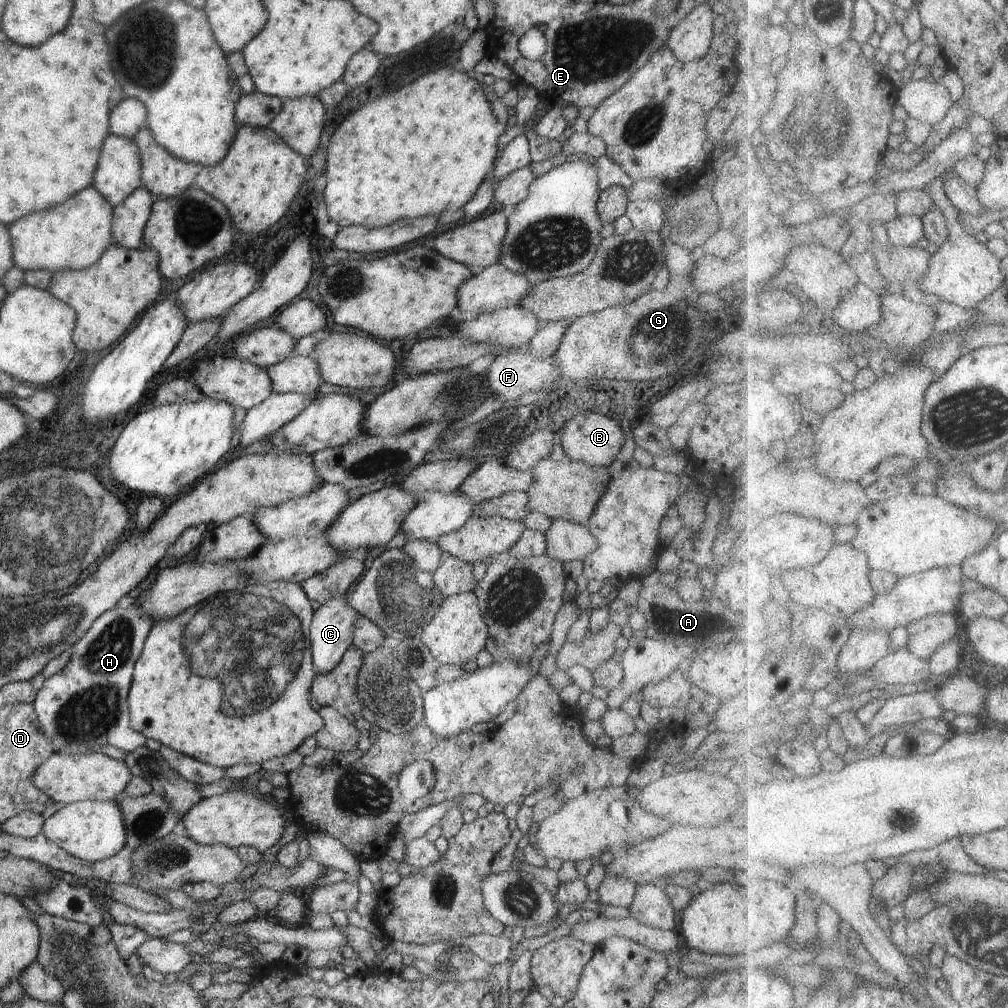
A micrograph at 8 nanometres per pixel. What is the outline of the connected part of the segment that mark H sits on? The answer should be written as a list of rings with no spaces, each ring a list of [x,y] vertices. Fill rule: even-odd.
[[[124,595],[111,609],[97,617],[84,636],[71,647],[73,651],[66,666],[59,673],[48,677],[34,695],[34,710],[43,731],[53,742],[55,752],[65,755],[88,753],[91,746],[99,747],[104,744],[128,752],[145,744],[146,737],[131,727],[127,696],[136,660],[154,621],[141,610],[137,602],[138,598]]]

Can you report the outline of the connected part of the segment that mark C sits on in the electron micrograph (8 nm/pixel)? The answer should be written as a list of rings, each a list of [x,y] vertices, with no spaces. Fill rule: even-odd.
[[[348,595],[331,598],[321,603],[318,610],[314,611],[308,636],[316,675],[330,672],[340,664],[343,654],[353,645],[353,628],[359,616],[359,612],[350,604]]]

